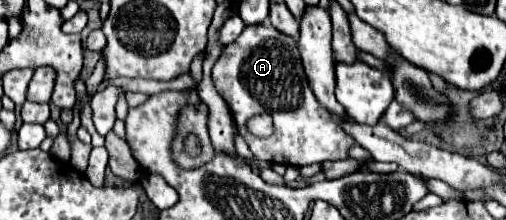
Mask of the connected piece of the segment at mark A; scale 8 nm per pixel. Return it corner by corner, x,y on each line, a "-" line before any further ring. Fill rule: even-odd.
264,24
246,26
244,32
236,38
236,42
228,44
222,50
220,58
216,60
216,64
212,68
212,80
214,80
216,90
220,92
220,96
226,100
228,108
232,110
240,134
244,136
246,144
250,146
252,154
258,160
290,164
290,166
306,166
306,164
316,164
316,162
324,162
324,160
348,160
350,158
348,150
356,144
354,138
350,138
350,134
346,134
342,130
342,126
338,122
334,122
330,118
330,114
326,114
326,110
322,110
322,106
318,106
318,102
306,82
306,74
304,74
304,68
300,62
296,42
292,38
286,38
284,34
278,34
278,30
274,30
272,26
264,26
-
258,114
272,116
274,132
268,138
258,138
258,136
250,134
246,128
246,122

